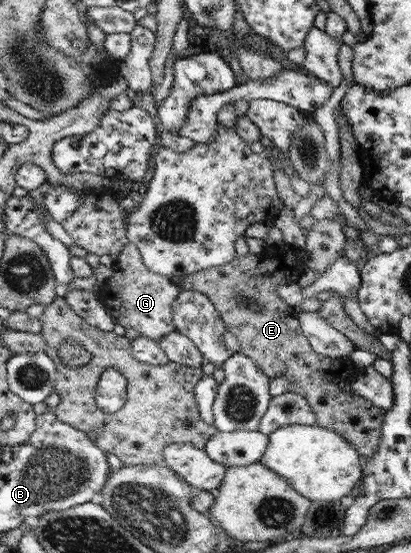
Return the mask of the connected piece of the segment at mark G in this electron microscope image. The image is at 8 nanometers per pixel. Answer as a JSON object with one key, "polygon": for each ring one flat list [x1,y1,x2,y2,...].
{"polygon":[[128,242,128,244,124,245,124,248,122,252,120,252,116,256,115,264,115,274,114,278,110,278,109,280,106,280,102,286,100,286,100,290,102,291,102,300,103,304,105,306,105,309,107,310,107,313,113,318,113,321,115,324,120,324,120,326,124,326,125,328,132,327,135,330,137,330,142,336,151,338,152,340,155,340,158,342,160,338,163,336,166,336,166,334,170,334,171,332,174,332,177,330,174,323,174,311,172,310,172,304,174,304,176,297,179,296,181,293,180,289,178,288,178,285,173,284,172,281,170,281,170,278,167,276,164,276,162,274,156,274,155,271,152,271,144,262,142,257,142,252,138,249,138,247,135,244,132,244]]}

